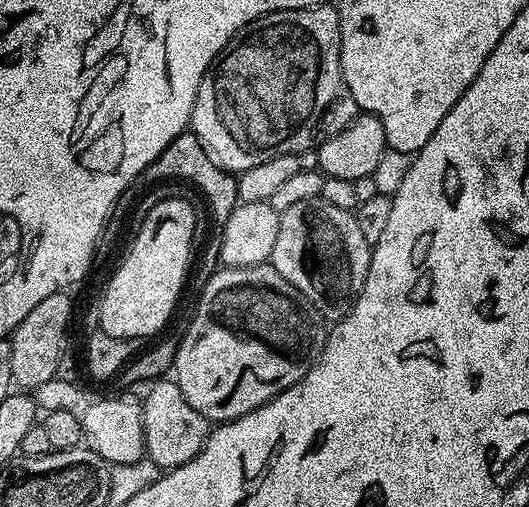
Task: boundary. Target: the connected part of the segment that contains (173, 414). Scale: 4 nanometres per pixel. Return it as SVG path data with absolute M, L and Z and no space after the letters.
M174 380L156 381L148 390L151 391L148 392L147 399L142 399L141 402L146 457L151 458L160 471L176 470L193 460L193 456L197 456L197 452L201 452L201 448L207 443L209 420L201 416L201 412L197 412L193 404L189 404L189 400L185 400L181 388Z

